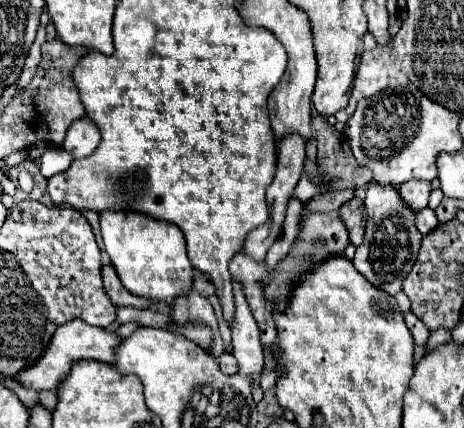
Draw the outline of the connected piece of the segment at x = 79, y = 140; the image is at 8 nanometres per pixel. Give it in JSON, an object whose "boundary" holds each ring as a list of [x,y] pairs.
{"boundary":[[[83,117],[73,121],[73,125],[69,127],[67,137],[63,141],[63,149],[71,153],[73,159],[83,159],[91,155],[93,149],[97,149],[99,139],[101,139],[101,133],[97,125],[89,117]]]}

